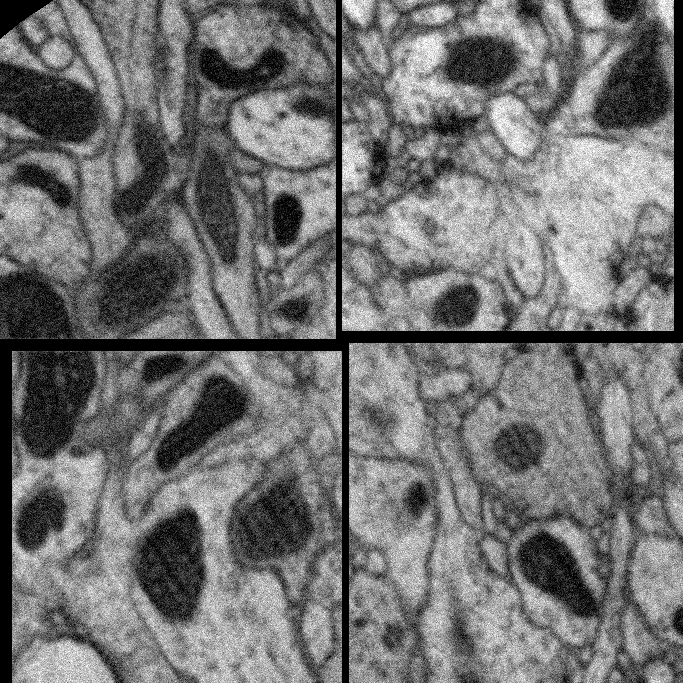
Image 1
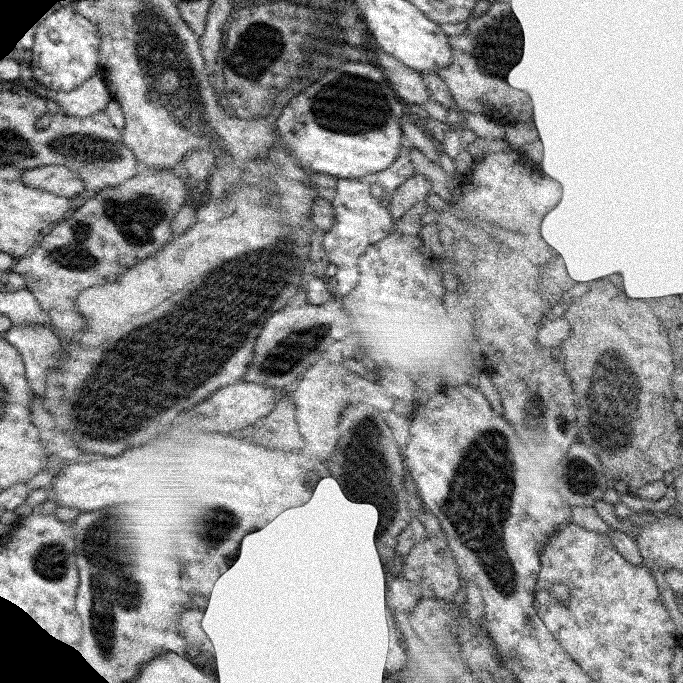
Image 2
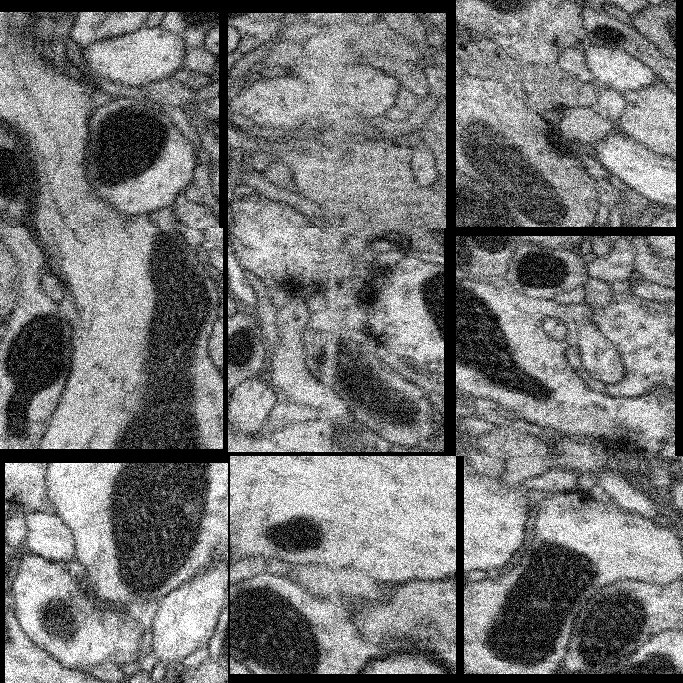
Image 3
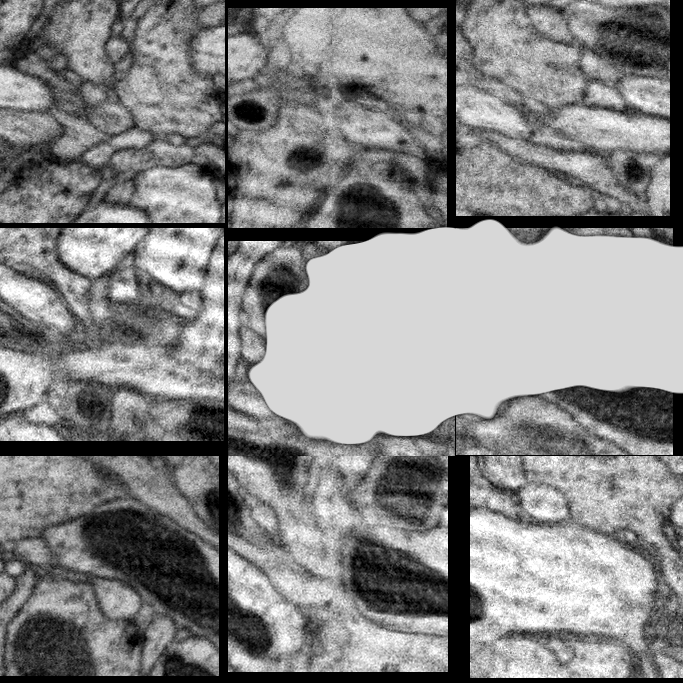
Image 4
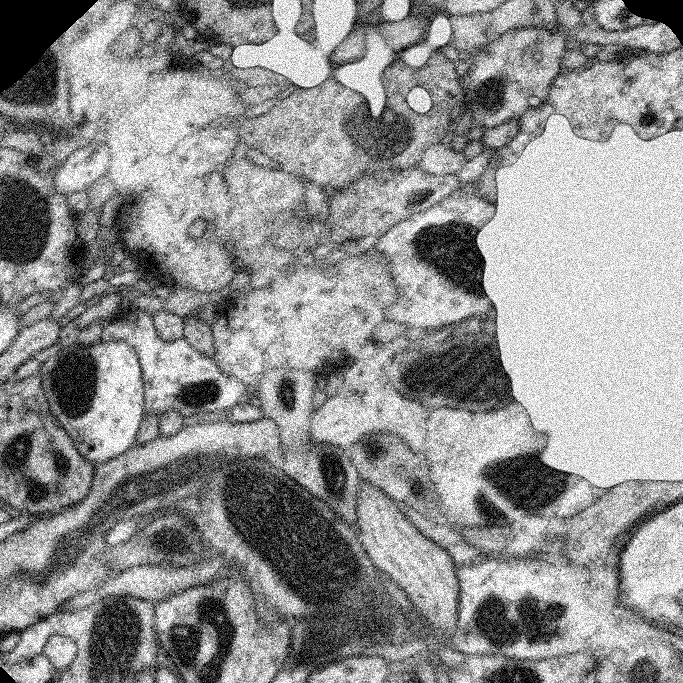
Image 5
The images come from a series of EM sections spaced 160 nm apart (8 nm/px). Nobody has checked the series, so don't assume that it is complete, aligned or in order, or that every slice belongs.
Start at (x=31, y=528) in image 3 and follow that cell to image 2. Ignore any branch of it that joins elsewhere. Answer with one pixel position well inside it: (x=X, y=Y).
(x=39, y=348)

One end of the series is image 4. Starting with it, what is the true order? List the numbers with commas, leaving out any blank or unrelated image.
4, 1, 5, 2, 3

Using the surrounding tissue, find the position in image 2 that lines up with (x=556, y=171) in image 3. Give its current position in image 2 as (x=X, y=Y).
(x=649, y=423)

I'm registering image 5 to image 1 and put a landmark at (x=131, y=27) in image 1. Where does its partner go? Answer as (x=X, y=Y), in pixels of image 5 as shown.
(x=27, y=580)

